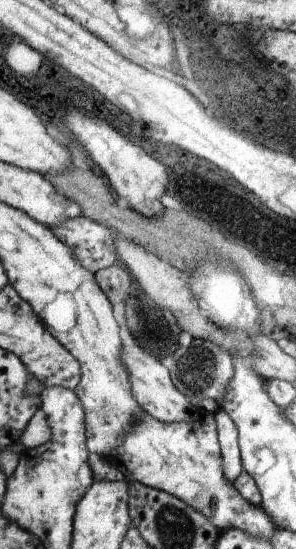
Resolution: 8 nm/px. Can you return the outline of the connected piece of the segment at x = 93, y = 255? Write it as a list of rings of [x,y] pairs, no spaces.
[[[80,215],[70,218],[62,226],[51,230],[58,240],[62,240],[62,244],[74,252],[74,258],[92,274],[98,269],[109,267],[118,258],[108,228],[87,217]]]

